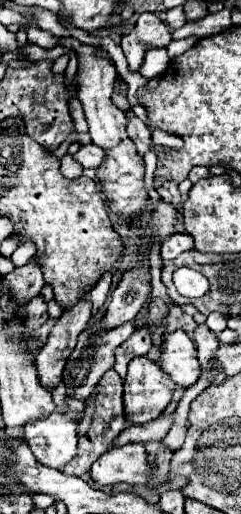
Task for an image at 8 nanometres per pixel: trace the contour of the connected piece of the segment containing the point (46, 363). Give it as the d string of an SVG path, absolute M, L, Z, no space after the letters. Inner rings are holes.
M79 299L77 305L63 311L63 315L55 321L55 327L45 343L45 347L35 357L35 367L39 371L39 383L53 391L61 383L61 375L65 363L75 349L79 333L87 327L91 317L91 303Z

